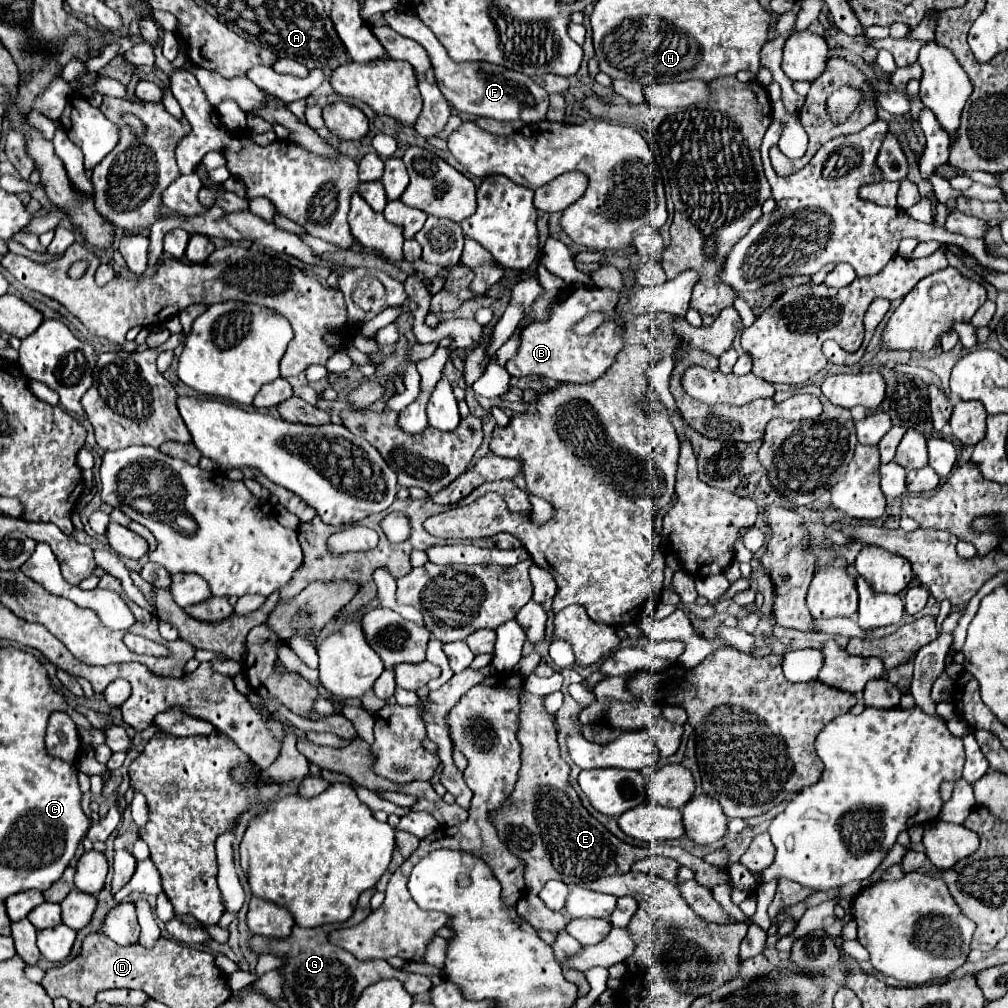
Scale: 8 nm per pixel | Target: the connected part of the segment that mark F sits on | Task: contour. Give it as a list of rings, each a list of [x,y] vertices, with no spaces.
[[[409,7],[405,9],[393,9],[383,13],[383,19],[391,29],[395,29],[399,35],[415,39],[419,45],[425,45],[433,69],[435,69],[435,79],[445,95],[445,99],[461,113],[469,113],[473,117],[491,117],[497,121],[517,121],[521,119],[523,123],[537,123],[547,119],[547,109],[549,109],[549,95],[527,75],[505,69],[501,65],[491,65],[491,63],[453,63],[445,49],[439,45],[437,37],[427,29],[425,23],[417,17],[417,13]]]

